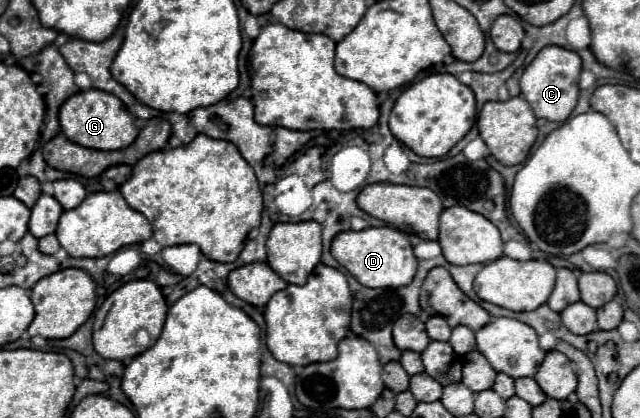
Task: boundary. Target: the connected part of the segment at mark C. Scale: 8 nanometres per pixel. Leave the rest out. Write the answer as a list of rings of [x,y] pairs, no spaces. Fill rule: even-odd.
[[[545,47],[537,53],[537,57],[527,65],[521,77],[521,95],[529,101],[533,113],[537,117],[563,123],[577,105],[579,97],[579,73],[581,73],[581,57],[575,51],[563,47]]]

